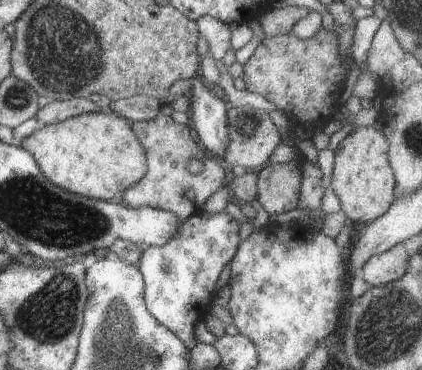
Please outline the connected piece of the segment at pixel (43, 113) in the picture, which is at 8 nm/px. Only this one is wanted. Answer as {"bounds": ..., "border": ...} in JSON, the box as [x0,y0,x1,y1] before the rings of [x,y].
{"bounds":[35,98,102,125],"border":[[[74,98],[62,101],[49,101],[44,107],[38,110],[35,117],[39,125],[52,125],[60,123],[65,119],[76,117],[84,113],[98,113],[102,107],[92,102],[90,98]]]}

